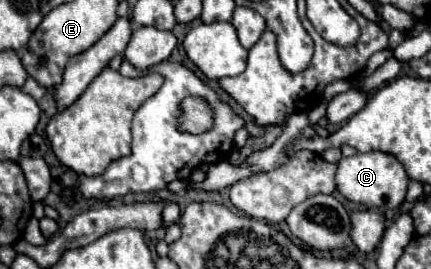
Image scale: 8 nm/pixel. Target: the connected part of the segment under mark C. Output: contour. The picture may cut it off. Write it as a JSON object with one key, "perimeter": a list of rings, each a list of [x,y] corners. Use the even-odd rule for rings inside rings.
{"perimeter":[[[371,151],[371,153],[357,153],[353,157],[343,157],[337,163],[337,189],[339,193],[359,205],[365,207],[377,207],[381,211],[387,209],[397,209],[407,195],[407,185],[409,185],[409,177],[403,169],[403,165],[387,153],[381,151]]]}

